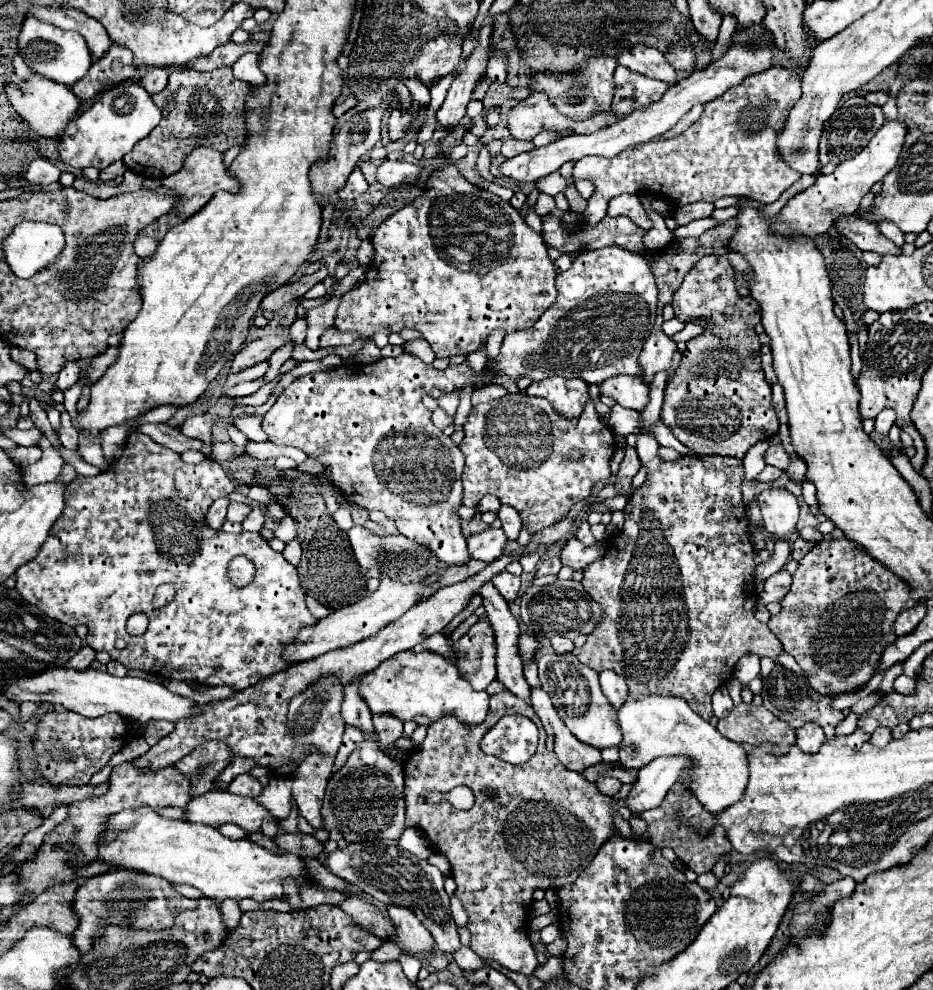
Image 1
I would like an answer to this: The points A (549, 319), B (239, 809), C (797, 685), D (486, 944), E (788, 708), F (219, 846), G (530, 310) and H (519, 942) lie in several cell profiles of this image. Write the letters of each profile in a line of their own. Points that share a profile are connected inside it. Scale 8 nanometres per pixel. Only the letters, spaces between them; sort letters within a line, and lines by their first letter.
A
B
C E
D H
F
G

